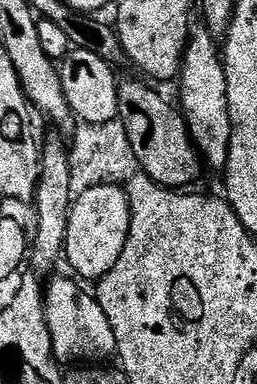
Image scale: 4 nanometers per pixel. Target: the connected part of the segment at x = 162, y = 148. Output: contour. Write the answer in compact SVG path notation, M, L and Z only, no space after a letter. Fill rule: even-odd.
M144 82L119 83L120 117L126 128L126 136L133 146L139 169L153 182L169 188L188 188L200 174L200 154L196 151L184 115L175 105L171 106L156 90ZM176 109L176 110L175 110Z

